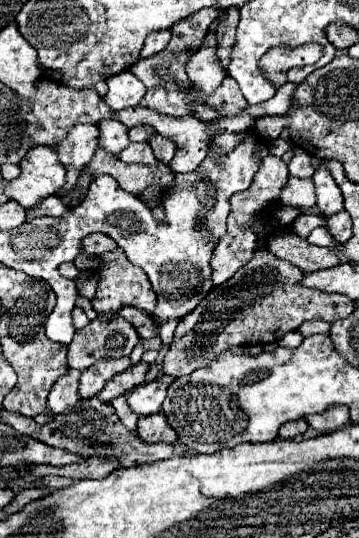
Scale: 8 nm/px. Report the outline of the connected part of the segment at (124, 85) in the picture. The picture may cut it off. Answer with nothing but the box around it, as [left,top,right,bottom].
[105,70,145,110]

